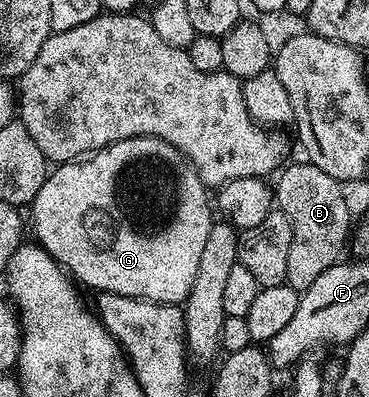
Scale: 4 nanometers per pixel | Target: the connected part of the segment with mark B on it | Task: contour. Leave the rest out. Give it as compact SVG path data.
M308 160L300 161L294 166L286 165L276 175L275 206L291 224L291 248L287 252L285 281L291 288L304 292L315 284L316 278L327 272L327 268L337 265L344 255L341 253L347 250L351 238L351 222L349 226L346 187L337 179L327 176L323 168L315 168Z

